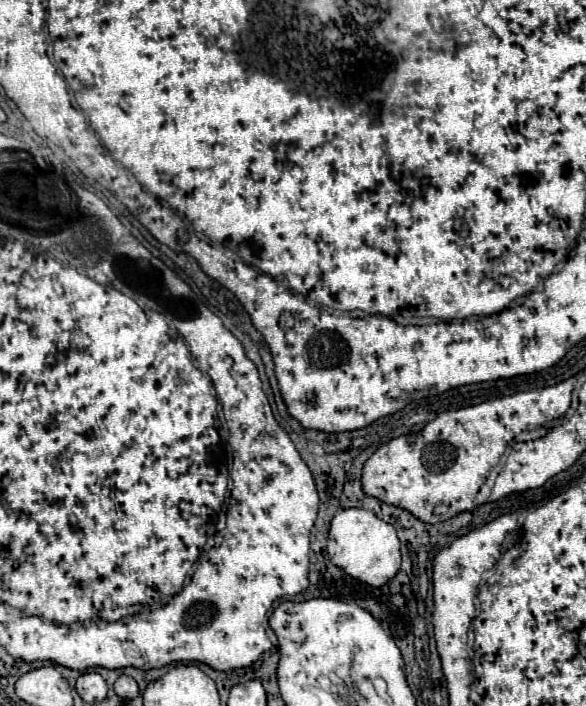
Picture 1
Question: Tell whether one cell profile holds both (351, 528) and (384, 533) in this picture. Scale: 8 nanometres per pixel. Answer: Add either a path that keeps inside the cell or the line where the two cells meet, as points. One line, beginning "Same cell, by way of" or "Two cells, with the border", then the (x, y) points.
Same cell, by way of (375, 532)

